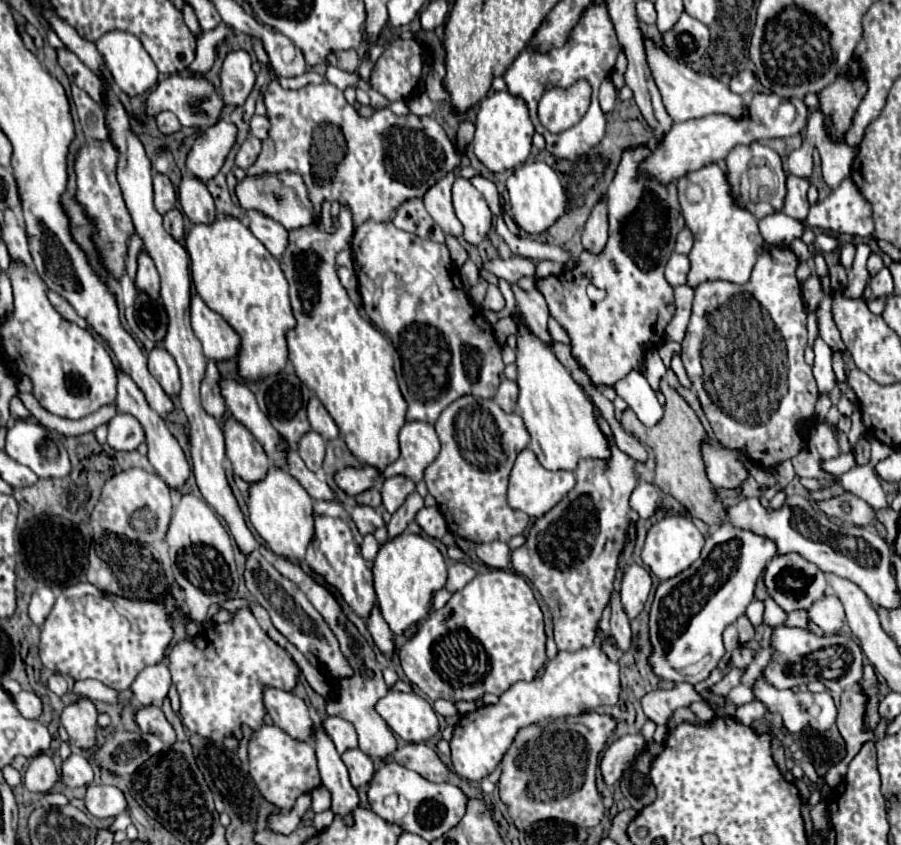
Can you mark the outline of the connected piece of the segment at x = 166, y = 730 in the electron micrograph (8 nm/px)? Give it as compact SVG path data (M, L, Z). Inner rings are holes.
M142 706L142 708L136 710L134 718L136 718L136 724L140 726L140 732L144 732L144 734L152 732L158 738L162 738L164 744L168 744L168 746L174 744L174 740L176 740L174 728L168 724L168 720L164 718L160 708L156 708L156 706Z

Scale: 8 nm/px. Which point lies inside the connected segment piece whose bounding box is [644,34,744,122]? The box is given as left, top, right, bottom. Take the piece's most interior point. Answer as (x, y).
(687, 94)

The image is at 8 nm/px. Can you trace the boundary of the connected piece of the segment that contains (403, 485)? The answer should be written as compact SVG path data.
M404 476L386 478L382 486L382 506L392 514L404 504L408 494L412 494L414 490L416 490L416 484L410 478L404 478Z

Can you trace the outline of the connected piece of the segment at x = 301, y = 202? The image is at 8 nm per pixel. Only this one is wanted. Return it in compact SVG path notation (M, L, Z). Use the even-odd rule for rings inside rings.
M260 174L260 178L244 176L244 180L236 184L236 196L244 210L258 210L280 222L288 232L302 226L322 226L322 218L312 218L312 202L308 202L308 188L300 174Z

